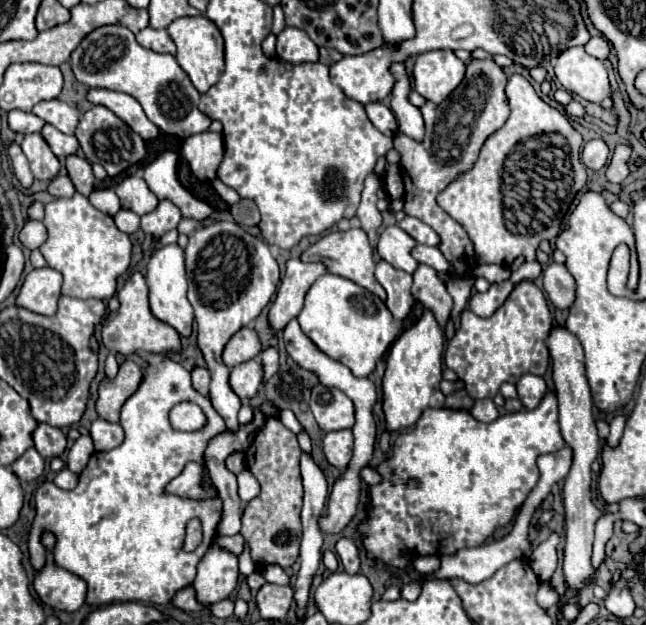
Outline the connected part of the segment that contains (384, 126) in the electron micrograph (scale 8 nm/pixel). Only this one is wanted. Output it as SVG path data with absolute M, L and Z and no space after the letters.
M366 103L364 109L366 109L368 119L374 123L374 127L378 131L382 131L388 137L394 137L394 133L396 133L396 117L392 115L392 111L388 111L386 105L382 105L382 103Z

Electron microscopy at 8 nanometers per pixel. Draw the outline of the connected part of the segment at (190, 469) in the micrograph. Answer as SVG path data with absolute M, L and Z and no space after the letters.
M188 463L184 467L184 475L178 475L168 485L168 491L174 495L192 495L192 499L200 499L200 495L208 495L208 487L200 487L200 463Z

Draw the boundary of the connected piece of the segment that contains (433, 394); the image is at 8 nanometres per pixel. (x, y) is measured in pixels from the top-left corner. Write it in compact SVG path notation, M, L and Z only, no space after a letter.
M426 309L420 321L414 327L406 329L388 351L382 389L384 389L384 415L390 429L412 427L426 409L444 407L444 393L440 391L442 353L444 353L444 329L436 321L434 313Z

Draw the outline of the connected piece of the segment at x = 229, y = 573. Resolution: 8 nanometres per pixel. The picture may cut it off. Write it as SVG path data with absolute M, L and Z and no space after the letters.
M212 543L200 561L198 575L192 585L198 601L204 605L228 599L238 585L238 557L222 551L218 543Z

